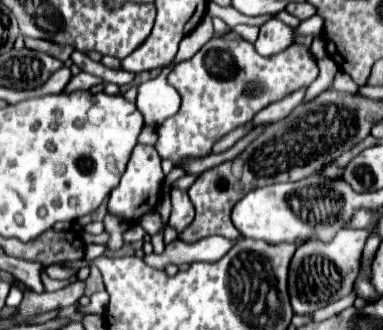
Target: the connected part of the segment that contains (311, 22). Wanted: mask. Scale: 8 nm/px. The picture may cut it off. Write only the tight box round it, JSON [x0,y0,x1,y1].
[298,16,324,36]

